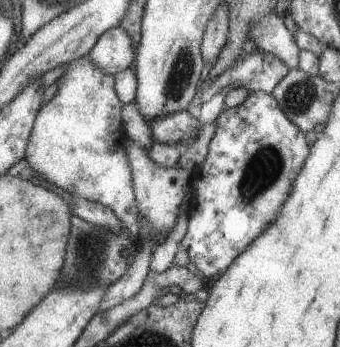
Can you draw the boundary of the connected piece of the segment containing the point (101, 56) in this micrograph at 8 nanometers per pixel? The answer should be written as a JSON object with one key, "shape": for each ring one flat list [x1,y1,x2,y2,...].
{"shape":[[120,25,107,29,92,47,88,55,108,75,134,67,135,45,131,35]]}

